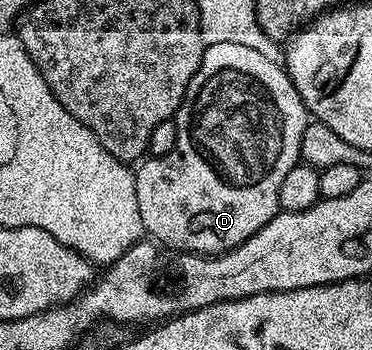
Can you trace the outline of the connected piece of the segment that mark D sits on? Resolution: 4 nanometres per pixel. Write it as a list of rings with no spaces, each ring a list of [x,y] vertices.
[[[211,43],[206,46],[203,61],[199,65],[195,77],[191,77],[191,81],[187,85],[187,93],[175,116],[177,136],[171,153],[146,158],[135,171],[135,193],[139,205],[139,217],[143,217],[145,235],[156,240],[162,248],[173,247],[169,249],[177,253],[220,255],[221,252],[229,251],[231,248],[239,246],[243,241],[247,241],[255,233],[259,233],[259,229],[263,229],[263,225],[267,225],[267,221],[271,221],[277,216],[281,206],[279,185],[283,185],[283,177],[287,177],[287,173],[291,173],[291,169],[296,167],[300,160],[303,129],[310,123],[311,116],[305,110],[289,72],[278,60],[277,63],[275,60],[273,55],[259,53],[259,49],[247,49],[247,45]]]

